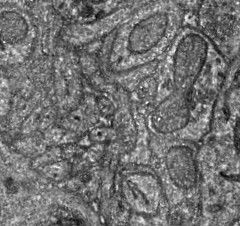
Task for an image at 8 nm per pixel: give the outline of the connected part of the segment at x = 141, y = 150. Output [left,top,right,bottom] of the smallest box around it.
[119,97,151,165]

